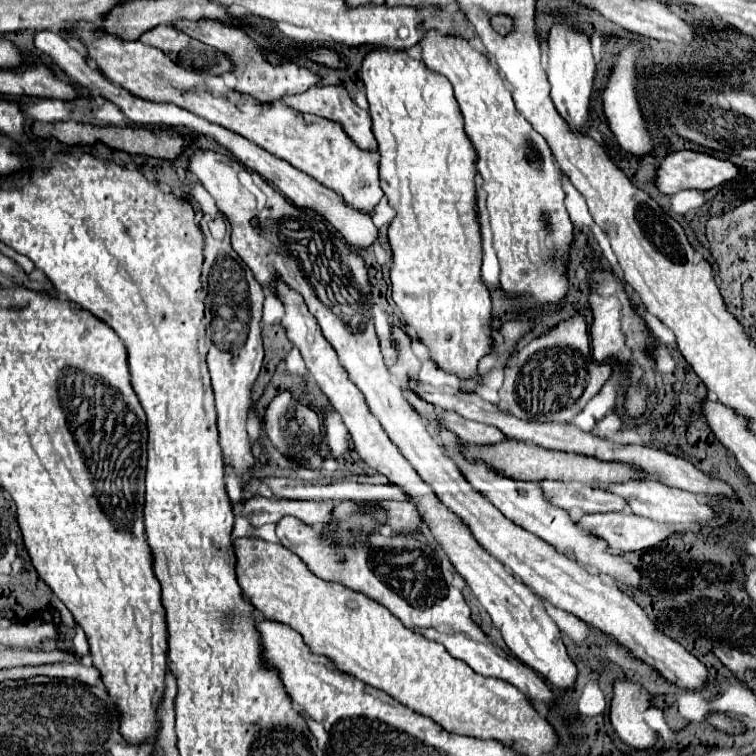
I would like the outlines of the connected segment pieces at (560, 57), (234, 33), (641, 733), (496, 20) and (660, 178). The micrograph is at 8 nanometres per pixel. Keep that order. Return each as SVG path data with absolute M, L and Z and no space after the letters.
M555 23L549 31L549 85L551 99L555 103L557 113L565 119L567 127L577 133L585 133L589 129L589 101L593 93L593 77L595 63L591 53L591 43L587 35L575 31L573 27L565 27L565 23Z
M201 21L201 23L189 23L185 33L205 45L215 47L217 51L225 53L233 65L233 75L237 77L235 89L241 93L249 93L255 99L263 103L271 103L281 99L281 95L293 95L293 93L305 93L309 87L319 83L319 75L309 71L307 67L297 65L295 61L285 61L283 65L273 65L267 61L267 51L261 43L251 39L245 31L235 27L221 27L221 23L213 21Z
M626 677L613 681L609 719L621 741L635 751L653 749L659 737L643 719L643 711L649 707L653 707L651 695L641 684Z
M493 15L491 25L499 35L509 35L513 29L513 19L509 15Z
M677 151L659 163L653 183L661 193L675 195L685 189L707 191L737 175L739 169L729 161L697 151Z

